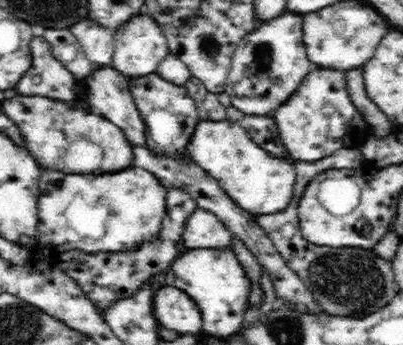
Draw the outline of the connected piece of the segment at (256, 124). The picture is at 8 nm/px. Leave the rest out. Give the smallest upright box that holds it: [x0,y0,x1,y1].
[226,105,286,158]

